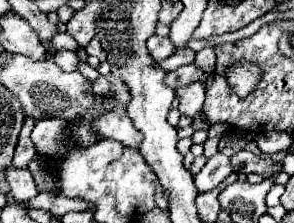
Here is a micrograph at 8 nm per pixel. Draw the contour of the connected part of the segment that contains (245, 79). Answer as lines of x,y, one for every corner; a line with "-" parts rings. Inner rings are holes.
238,62
228,70
226,76
228,76
228,84
232,86
232,90
240,98
246,98
260,82
260,68
256,68
252,62

